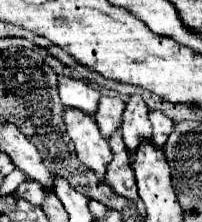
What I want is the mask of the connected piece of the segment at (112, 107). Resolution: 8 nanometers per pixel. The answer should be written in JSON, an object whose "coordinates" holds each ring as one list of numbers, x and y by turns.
{"coordinates":[[102,96,96,112,96,124,102,136,108,140,120,128,120,114,124,112,124,100,118,96]]}

